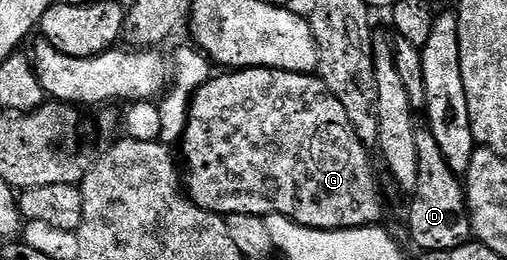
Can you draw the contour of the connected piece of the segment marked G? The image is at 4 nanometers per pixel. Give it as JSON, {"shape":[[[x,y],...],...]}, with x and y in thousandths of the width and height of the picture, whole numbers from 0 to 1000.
{"shape":[[[483,258],[483,262],[479,262],[479,265],[458,265],[458,269],[452,269],[452,273],[450,273],[450,277],[448,277],[448,281],[434,281],[434,285],[442,285],[442,288],[430,288],[430,281],[426,281],[426,285],[420,285],[420,288],[418,288],[418,292],[416,292],[416,300],[410,300],[410,308],[406,308],[406,315],[404,315],[404,319],[402,319],[402,323],[398,323],[398,331],[396,331],[396,335],[394,335],[394,338],[391,338],[391,342],[389,342],[389,346],[387,346],[387,350],[385,350],[385,358],[383,358],[383,362],[381,362],[381,365],[379,365],[379,385],[377,385],[377,396],[375,396],[375,404],[373,404],[373,419],[371,419],[371,477],[367,477],[367,481],[365,481],[365,504],[363,504],[363,523],[361,523],[361,531],[359,531],[359,562],[361,562],[361,558],[363,558],[363,612],[361,612],[361,596],[359,596],[359,704],[361,704],[361,715],[363,715],[363,719],[365,719],[365,723],[367,723],[367,746],[369,746],[369,754],[371,754],[371,762],[373,762],[373,765],[377,765],[377,769],[379,769],[379,777],[383,777],[383,781],[389,781],[389,785],[391,785],[391,788],[393,788],[393,796],[396,796],[396,800],[398,800],[398,804],[406,804],[406,808],[408,808],[408,812],[420,812],[420,815],[422,815],[422,823],[426,823],[426,827],[438,827],[438,831],[444,831],[444,835],[448,835],[448,831],[452,831],[452,827],[467,827],[467,823],[469,823],[469,819],[485,819],[485,823],[487,823],[487,827],[519,827],[519,831],[523,831],[523,827],[560,827],[560,831],[562,831],[562,835],[566,835],[566,838],[568,838],[568,842],[576,842],[576,846],[580,846],[580,854],[582,854],[582,858],[584,858],[584,862],[586,862],[586,865],[588,865],[588,869],[590,869],[590,873],[609,873],[609,877],[611,877],[611,881],[619,881],[619,885],[621,885],[621,888],[680,888],[680,885],[682,885],[682,881],[690,881],[690,877],[692,877],[692,873],[732,873],[732,869],[736,869],[736,865],[742,865],[742,862],[748,862],[748,858],[750,858],[750,854],[751,854],[751,846],[750,846],[750,838],[753,838],[753,835],[755,835],[755,827],[757,827],[757,750],[755,750],[755,742],[753,742],[753,738],[750,738],[750,704],[748,704],[748,696],[746,696],[746,692],[742,692],[742,642],[740,642],[740,635],[738,635],[738,631],[734,631],[734,612],[732,612],[732,604],[730,604],[730,600],[726,600],[726,596],[730,596],[730,581],[728,581],[728,569],[724,569],[724,565],[720,565],[720,558],[718,558],[718,550],[716,550],[716,542],[712,542],[712,538],[710,538],[710,535],[708,535],[708,527],[706,527],[706,523],[704,523],[704,519],[702,519],[702,500],[698,500],[698,492],[694,492],[694,469],[692,469],[692,465],[690,465],[690,450],[682,450],[682,419],[675,419],[675,388],[667,388],[667,373],[659,373],[659,358],[651,358],[651,342],[649,342],[649,338],[647,338],[647,331],[643,331],[643,323],[641,323],[641,319],[637,319],[637,315],[635,315],[635,312],[633,312],[633,304],[631,304],[631,300],[627,300],[627,296],[625,296],[625,292],[623,292],[623,288],[621,288],[621,285],[615,285],[615,281],[609,281],[609,285],[604,285],[604,288],[592,288],[592,285],[588,285],[588,277],[584,277],[584,273],[542,273],[542,265],[540,265],[540,262],[536,262],[536,258]]]}

